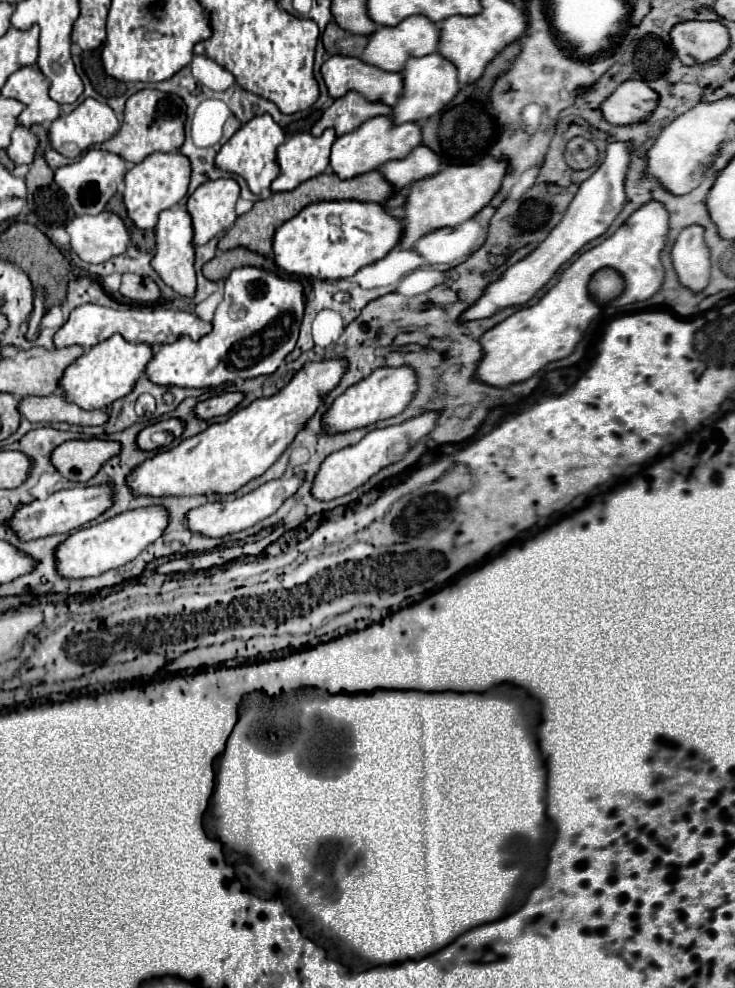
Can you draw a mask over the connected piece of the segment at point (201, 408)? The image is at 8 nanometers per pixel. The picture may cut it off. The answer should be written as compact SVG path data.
M225 392L221 396L213 396L213 398L205 400L205 402L197 402L193 412L195 412L195 416L199 420L211 420L215 416L229 414L241 400L243 400L241 392Z

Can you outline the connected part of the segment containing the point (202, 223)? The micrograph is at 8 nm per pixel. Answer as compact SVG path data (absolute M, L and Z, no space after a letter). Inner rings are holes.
M221 178L221 180L209 180L201 184L187 200L187 212L193 220L193 246L207 244L213 238L219 238L219 232L225 232L235 222L235 202L239 200L239 184L233 178Z

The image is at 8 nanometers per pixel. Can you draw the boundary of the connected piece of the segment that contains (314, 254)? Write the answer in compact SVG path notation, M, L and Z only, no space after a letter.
M315 202L287 220L273 236L275 264L291 276L341 280L387 256L401 238L401 222L375 202Z

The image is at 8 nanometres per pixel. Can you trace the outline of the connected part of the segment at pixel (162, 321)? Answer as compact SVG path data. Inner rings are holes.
M83 304L75 308L69 314L69 320L55 332L55 346L57 348L67 348L67 346L91 348L111 338L113 334L121 334L127 342L145 342L149 346L155 346L155 344L171 344L181 336L191 336L193 340L199 340L209 332L211 332L211 322L205 322L199 316L183 310L167 310L167 308L151 308L151 306L115 310L99 304Z

